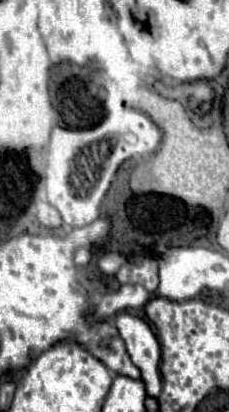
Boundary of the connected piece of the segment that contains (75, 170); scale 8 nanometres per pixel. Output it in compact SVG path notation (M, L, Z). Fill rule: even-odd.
M135 109L109 111L105 113L105 119L101 119L97 125L91 119L89 129L53 129L45 169L47 201L61 213L67 227L75 229L93 223L101 215L103 197L109 191L119 165L133 155L153 153L159 141L159 127L145 113Z

